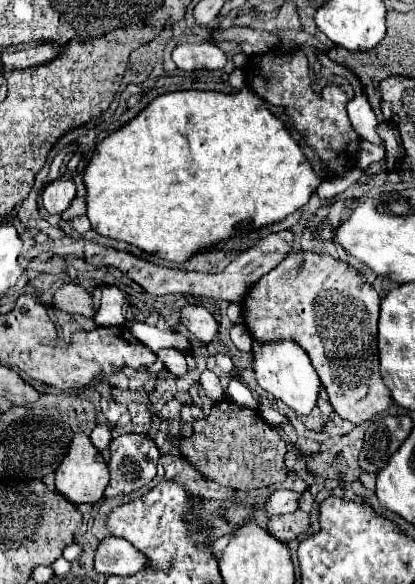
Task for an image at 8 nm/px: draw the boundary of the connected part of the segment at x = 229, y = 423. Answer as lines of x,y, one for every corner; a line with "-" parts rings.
232,400
218,402
206,418
194,420
194,434
180,438
180,456
192,464
206,480
234,490
272,486
286,478
286,442
256,410

